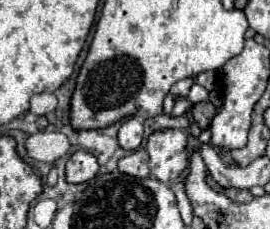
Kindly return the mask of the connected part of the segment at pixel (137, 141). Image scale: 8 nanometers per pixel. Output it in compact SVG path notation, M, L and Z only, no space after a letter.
M135 117L127 119L127 121L121 125L117 139L119 139L119 145L121 145L123 149L135 151L135 149L141 145L141 141L143 141L143 123L141 123L139 119L135 119Z

